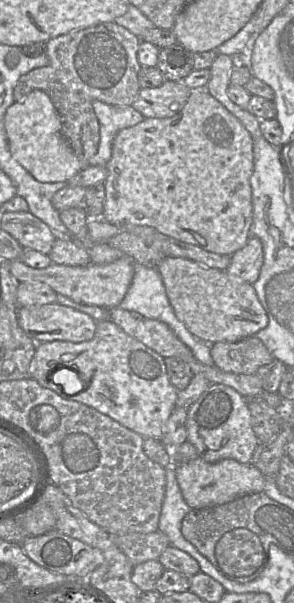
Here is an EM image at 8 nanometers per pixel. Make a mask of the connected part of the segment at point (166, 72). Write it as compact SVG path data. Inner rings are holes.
M175 43L160 49L157 68L165 80L182 81L193 69L193 54Z

